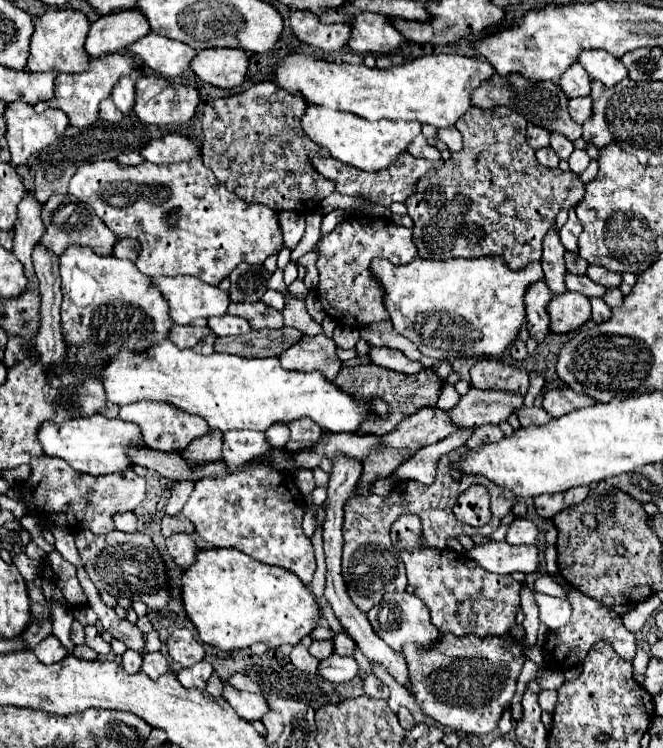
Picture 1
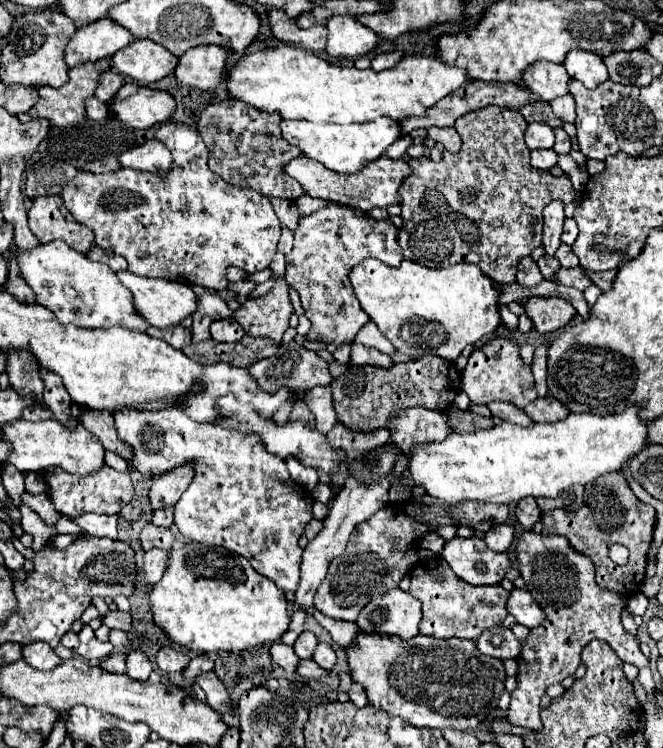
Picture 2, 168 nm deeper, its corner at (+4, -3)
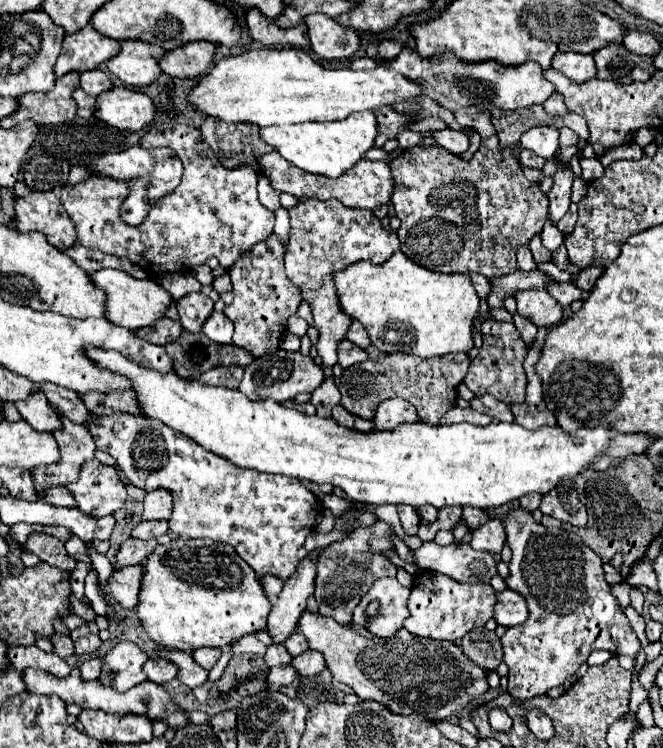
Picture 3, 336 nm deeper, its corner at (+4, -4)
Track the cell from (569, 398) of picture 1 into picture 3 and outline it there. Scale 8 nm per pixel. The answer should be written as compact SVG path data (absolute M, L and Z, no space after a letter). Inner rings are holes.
M514 404L510 406L514 416L516 416L516 424L524 426L524 428L538 428L538 426L554 426L556 424L556 416L548 410L548 408L538 408L538 406L530 406L530 404Z

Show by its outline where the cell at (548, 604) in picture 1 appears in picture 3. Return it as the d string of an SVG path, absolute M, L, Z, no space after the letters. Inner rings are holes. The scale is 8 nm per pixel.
M504 590L498 594L498 604L494 606L494 620L504 626L518 626L524 624L528 618L528 604L526 600L512 590Z

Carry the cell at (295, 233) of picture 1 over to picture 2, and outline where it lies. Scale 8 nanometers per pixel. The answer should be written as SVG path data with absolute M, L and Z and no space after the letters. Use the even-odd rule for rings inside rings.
M270 199L280 223L284 227L290 227L290 229L296 229L298 227L298 219L300 219L300 213L296 209L296 205L292 201L284 201L284 199Z

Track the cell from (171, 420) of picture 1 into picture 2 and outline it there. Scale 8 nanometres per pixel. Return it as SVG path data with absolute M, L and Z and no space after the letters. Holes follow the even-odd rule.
M122 409L114 413L114 425L118 431L118 439L134 449L134 459L128 459L128 465L140 473L156 477L172 471L174 467L192 463L194 483L188 485L174 507L174 525L184 537L196 543L218 545L232 553L238 553L246 557L260 575L274 581L278 589L296 591L302 559L298 539L312 519L310 495L292 481L286 463L278 457L274 459L274 455L270 455L262 447L258 437L240 435L238 431L214 427L208 423L196 423L182 409L164 409L156 413Z

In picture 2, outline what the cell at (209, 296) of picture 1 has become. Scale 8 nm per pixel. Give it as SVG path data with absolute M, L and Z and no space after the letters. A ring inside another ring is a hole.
M118 271L116 275L118 275L120 283L130 289L136 311L140 311L140 315L152 327L166 329L166 327L180 325L184 317L188 317L196 311L196 295L190 289L190 285L186 285L186 283L174 283L174 281L166 281L166 279L146 279L146 277L138 277L130 271Z

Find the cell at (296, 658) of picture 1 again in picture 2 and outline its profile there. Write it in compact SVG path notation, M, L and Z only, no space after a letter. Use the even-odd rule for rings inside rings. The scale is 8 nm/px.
M274 643L270 647L270 657L274 659L274 663L278 663L284 671L288 673L294 673L296 671L296 665L298 665L298 657L294 653L294 649L290 645L282 645L282 643Z

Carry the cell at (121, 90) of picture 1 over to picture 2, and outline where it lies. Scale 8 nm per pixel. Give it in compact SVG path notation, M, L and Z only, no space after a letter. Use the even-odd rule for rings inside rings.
M104 71L104 73L100 75L100 79L98 79L98 87L96 87L94 95L96 95L100 101L110 103L110 99L116 95L116 91L118 91L122 85L124 85L124 79L122 79L118 73L114 73L114 71Z

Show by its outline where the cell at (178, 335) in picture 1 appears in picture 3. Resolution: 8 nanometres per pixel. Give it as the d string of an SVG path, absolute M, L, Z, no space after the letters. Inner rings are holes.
M162 318L162 320L158 320L158 324L154 324L150 328L140 328L136 334L142 336L144 340L150 340L152 344L166 346L166 344L176 342L180 338L182 326L180 326L180 322L174 322L170 318Z

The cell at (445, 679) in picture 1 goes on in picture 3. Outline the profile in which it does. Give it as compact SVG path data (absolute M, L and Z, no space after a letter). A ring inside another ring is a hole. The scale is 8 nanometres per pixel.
M304 612L298 632L306 636L312 650L324 654L326 666L338 682L348 684L360 700L380 702L394 714L422 714L434 722L460 718L462 710L490 688L488 670L474 664L456 642L418 638L404 628L386 640L358 624L342 626L310 612Z

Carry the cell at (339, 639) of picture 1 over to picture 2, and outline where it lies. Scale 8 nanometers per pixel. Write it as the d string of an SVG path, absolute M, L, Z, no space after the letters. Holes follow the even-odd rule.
M318 643L312 659L314 659L322 669L330 671L330 669L334 667L334 663L336 663L336 653L332 651L332 647L330 647L328 643Z

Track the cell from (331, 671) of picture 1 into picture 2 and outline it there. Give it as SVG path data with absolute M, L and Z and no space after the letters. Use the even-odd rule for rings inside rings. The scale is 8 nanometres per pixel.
M314 659L300 661L298 667L296 667L296 671L298 671L298 675L302 675L302 677L312 677L312 679L318 679L318 677L322 677L322 675L328 675L328 671L320 669L320 667L314 663Z

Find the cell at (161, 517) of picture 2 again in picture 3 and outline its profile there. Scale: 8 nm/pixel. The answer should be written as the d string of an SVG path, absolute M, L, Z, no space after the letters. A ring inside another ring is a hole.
M142 520L134 530L132 530L132 536L136 538L158 538L162 534L168 532L168 522L166 520Z

